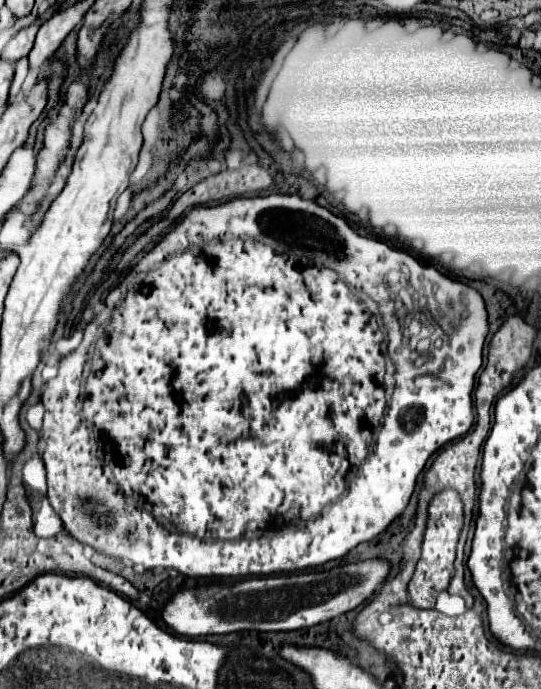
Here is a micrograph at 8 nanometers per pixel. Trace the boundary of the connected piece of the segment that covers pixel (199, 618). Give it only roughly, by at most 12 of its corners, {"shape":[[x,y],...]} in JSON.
{"shape":[[388,558],[176,592],[174,632],[288,632],[358,608]]}

